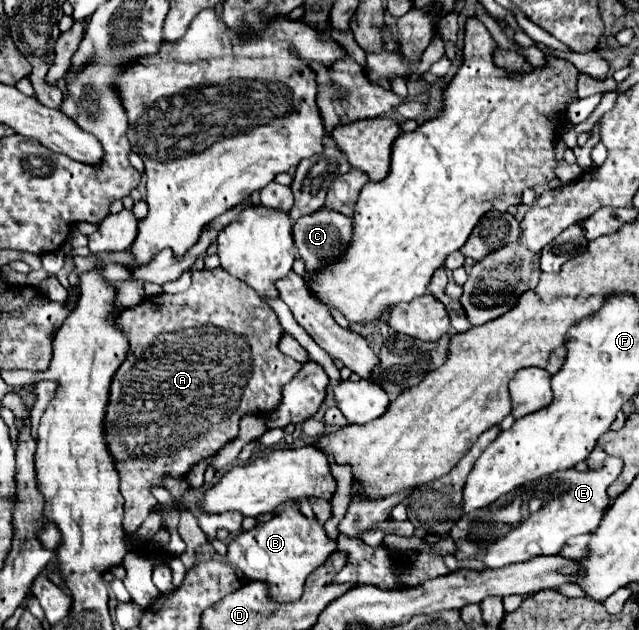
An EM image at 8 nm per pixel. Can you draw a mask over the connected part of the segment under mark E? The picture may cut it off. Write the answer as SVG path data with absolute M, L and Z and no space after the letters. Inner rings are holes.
M609 458L601 464L601 468L595 470L589 468L585 472L577 472L575 468L571 468L553 472L549 476L543 476L541 480L533 480L539 482L535 484L535 492L533 484L525 484L525 512L520 512L522 499L516 497L513 500L514 495L507 494L493 502L491 506L461 516L453 530L449 532L449 536L457 544L455 556L483 560L485 564L491 564L491 568L517 564L533 556L555 556L569 536L595 532L599 528L605 512L611 506L607 488L617 480L621 468L623 468L621 458ZM533 494L539 494L537 510L535 506L531 506Z

